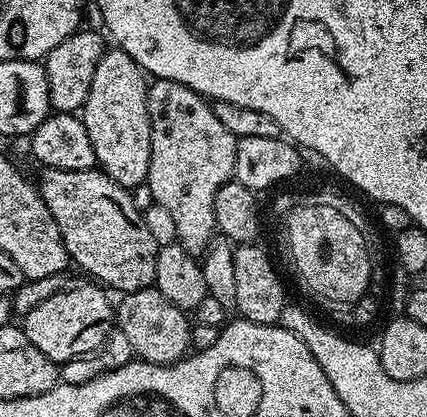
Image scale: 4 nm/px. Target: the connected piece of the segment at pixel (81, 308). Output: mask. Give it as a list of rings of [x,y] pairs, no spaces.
[[[98,283],[87,284],[91,285],[72,284],[57,295],[49,295],[45,303],[33,307],[33,311],[22,318],[21,328],[25,335],[29,335],[29,343],[33,343],[37,351],[49,355],[51,361],[62,363],[100,349],[111,334],[117,317],[116,306],[107,298],[109,293],[104,286]]]

